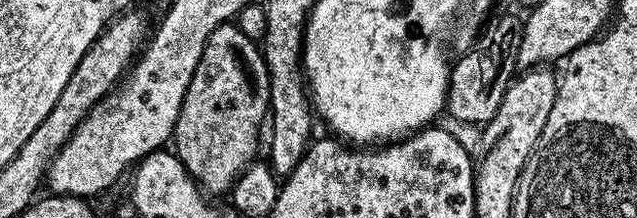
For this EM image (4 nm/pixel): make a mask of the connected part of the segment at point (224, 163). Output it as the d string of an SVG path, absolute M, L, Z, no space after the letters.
M229 22L218 26L214 30L214 34L210 34L210 38L206 42L206 46L202 50L202 58L198 58L198 70L194 70L194 78L190 78L190 86L186 90L186 98L182 98L182 106L178 110L178 122L172 131L171 143L174 145L174 151L180 161L184 163L184 169L196 179L197 184L209 197L220 198L223 194L231 193L236 179L246 171L249 164L257 159L256 143L261 143L262 132L260 136L260 123L265 123L266 117L270 112L270 97L268 95L268 68L264 65L263 51L258 47L257 41L246 38L246 34L242 34L242 30L236 27L235 23Z

